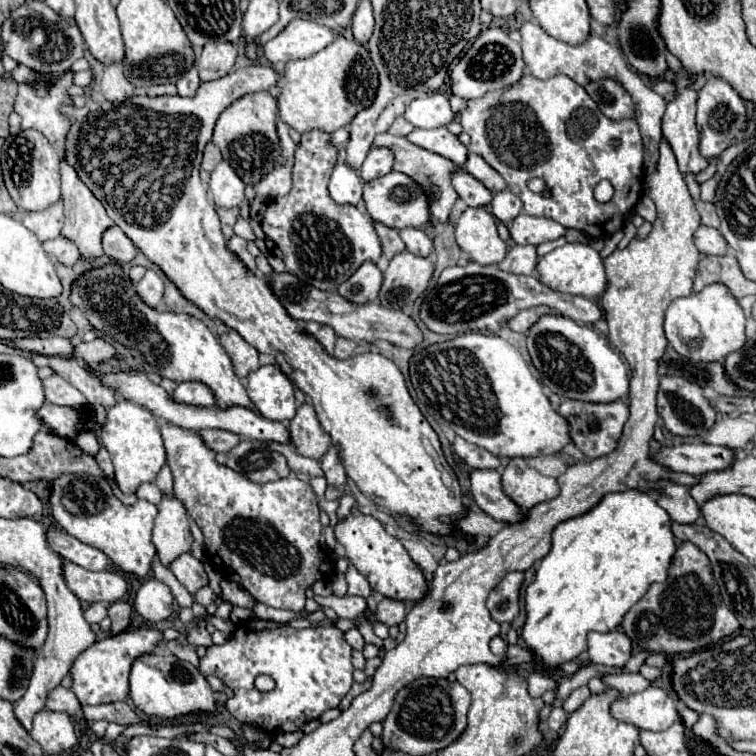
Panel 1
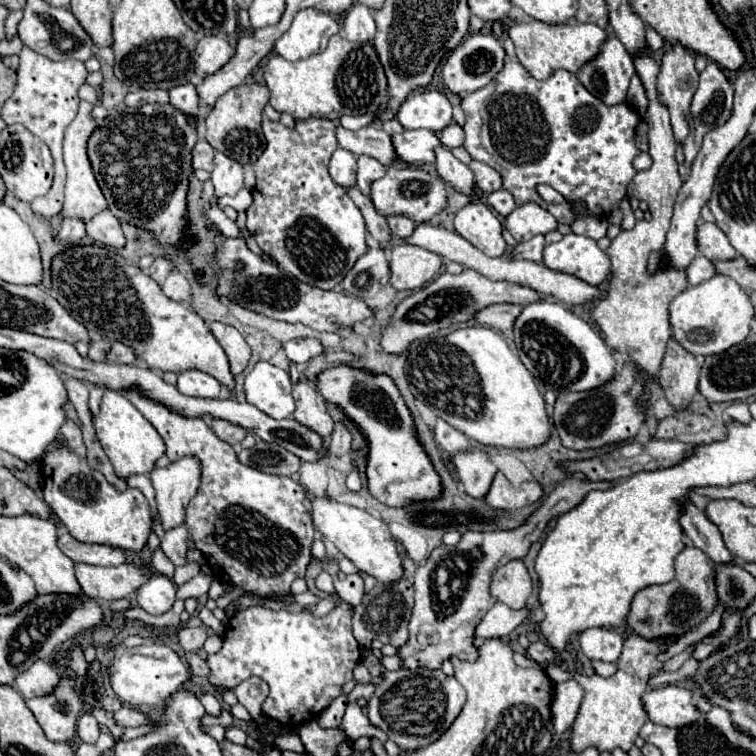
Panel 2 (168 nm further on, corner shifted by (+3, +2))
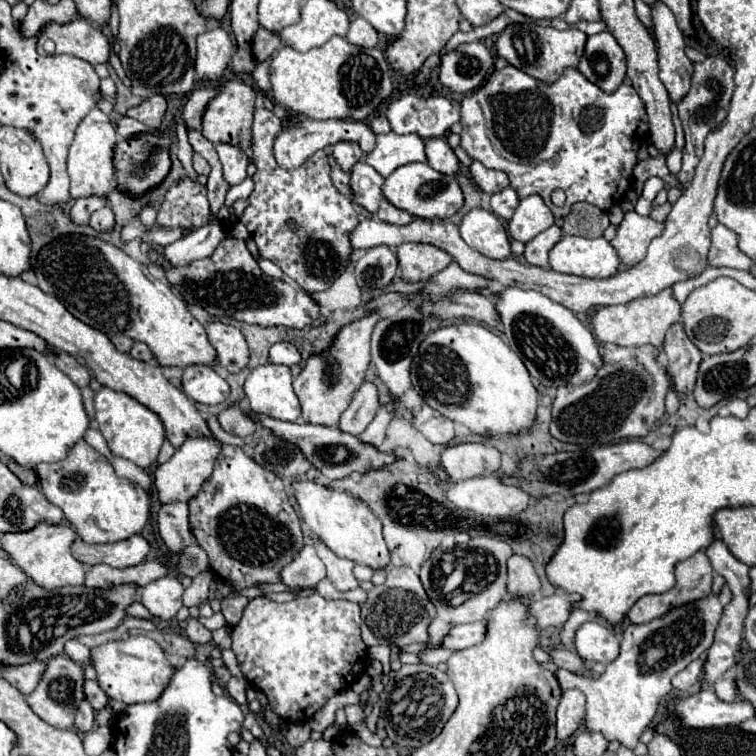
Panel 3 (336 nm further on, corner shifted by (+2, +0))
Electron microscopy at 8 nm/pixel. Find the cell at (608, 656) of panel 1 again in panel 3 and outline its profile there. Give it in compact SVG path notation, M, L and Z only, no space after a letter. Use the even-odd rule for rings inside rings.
M584 622L574 636L576 652L588 662L608 664L620 652L620 642L614 632L600 622Z

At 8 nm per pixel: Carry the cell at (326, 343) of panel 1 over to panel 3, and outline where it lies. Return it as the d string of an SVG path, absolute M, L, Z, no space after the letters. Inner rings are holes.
M280 342L280 344L274 344L270 348L270 362L274 364L286 364L286 366L292 366L292 364L298 364L300 362L300 352L294 344L288 344L288 342Z

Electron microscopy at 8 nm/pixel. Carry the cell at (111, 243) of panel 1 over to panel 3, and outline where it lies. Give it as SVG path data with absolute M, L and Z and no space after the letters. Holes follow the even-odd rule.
M110 206L92 212L90 214L90 226L96 228L96 230L100 230L100 232L110 232L112 226L114 226L114 214L112 214Z

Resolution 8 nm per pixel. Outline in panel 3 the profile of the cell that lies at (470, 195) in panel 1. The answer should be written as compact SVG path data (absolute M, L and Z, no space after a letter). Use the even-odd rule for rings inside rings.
M428 138L426 158L428 158L428 164L442 174L456 174L460 170L460 162L454 150L448 146L446 138Z

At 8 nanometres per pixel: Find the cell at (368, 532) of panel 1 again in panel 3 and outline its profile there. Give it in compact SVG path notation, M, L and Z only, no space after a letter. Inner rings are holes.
M296 480L292 482L292 488L300 518L336 556L366 564L370 568L386 568L390 564L390 550L382 538L382 522L368 510L366 502L350 492L338 492L312 480Z

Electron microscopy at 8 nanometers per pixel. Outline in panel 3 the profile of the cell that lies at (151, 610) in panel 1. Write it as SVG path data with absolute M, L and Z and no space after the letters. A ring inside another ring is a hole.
M164 576L152 580L142 588L140 602L160 620L172 620L182 608L182 584L178 576Z

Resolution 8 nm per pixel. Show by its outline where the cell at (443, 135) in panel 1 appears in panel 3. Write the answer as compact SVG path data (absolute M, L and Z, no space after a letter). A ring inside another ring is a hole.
M376 134L376 146L372 152L366 154L366 164L372 166L384 178L388 178L398 166L424 160L424 140L416 134Z

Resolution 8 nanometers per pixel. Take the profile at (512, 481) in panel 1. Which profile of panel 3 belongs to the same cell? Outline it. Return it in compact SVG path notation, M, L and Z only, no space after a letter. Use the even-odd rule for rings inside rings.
M492 476L456 482L446 490L446 498L462 510L472 510L476 514L494 518L516 516L528 506L530 500L524 490L516 490L516 486L504 486Z

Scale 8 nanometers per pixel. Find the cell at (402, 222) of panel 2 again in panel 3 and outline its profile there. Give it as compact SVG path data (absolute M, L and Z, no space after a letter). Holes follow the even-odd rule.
M382 198L376 216L380 220L384 220L384 222L392 222L392 224L398 224L398 226L404 226L404 224L408 224L412 220L412 214L408 214L406 210L400 210L396 206L392 206L386 198Z

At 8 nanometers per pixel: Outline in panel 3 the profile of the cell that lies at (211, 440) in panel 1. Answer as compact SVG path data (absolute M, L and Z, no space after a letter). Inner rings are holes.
M232 404L226 410L222 410L218 414L218 420L220 420L220 426L226 432L242 436L242 438L246 438L246 436L256 432L256 422L246 412L242 412L238 404Z

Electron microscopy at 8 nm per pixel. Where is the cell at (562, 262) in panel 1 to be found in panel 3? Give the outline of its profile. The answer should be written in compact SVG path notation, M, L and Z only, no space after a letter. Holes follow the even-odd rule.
M564 236L550 250L550 266L562 274L610 278L618 272L620 258L606 238Z

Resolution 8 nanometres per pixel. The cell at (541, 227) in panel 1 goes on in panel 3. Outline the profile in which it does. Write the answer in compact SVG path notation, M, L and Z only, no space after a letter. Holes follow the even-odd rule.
M532 194L520 200L512 220L508 222L508 232L514 240L520 240L526 244L552 224L554 224L552 212L548 210L548 206L540 196Z

